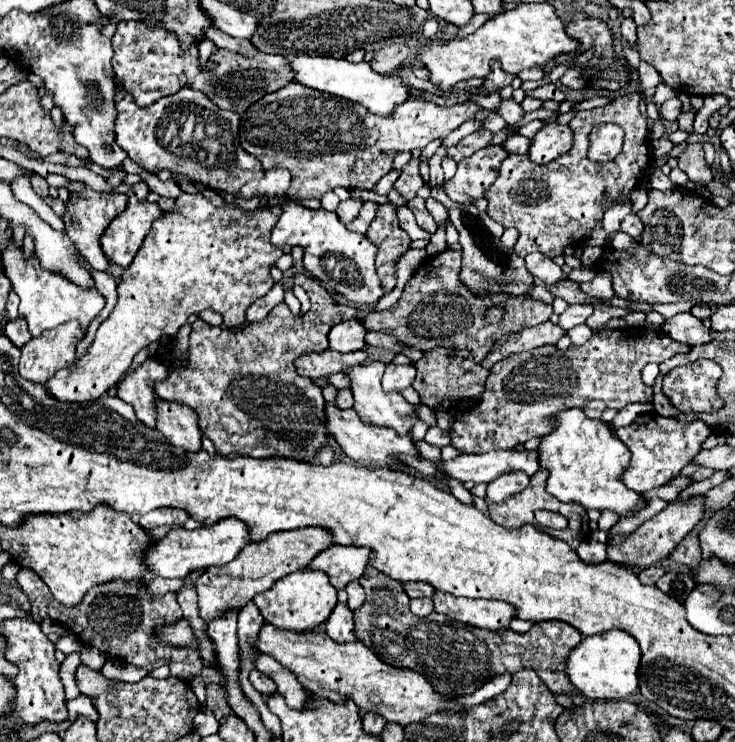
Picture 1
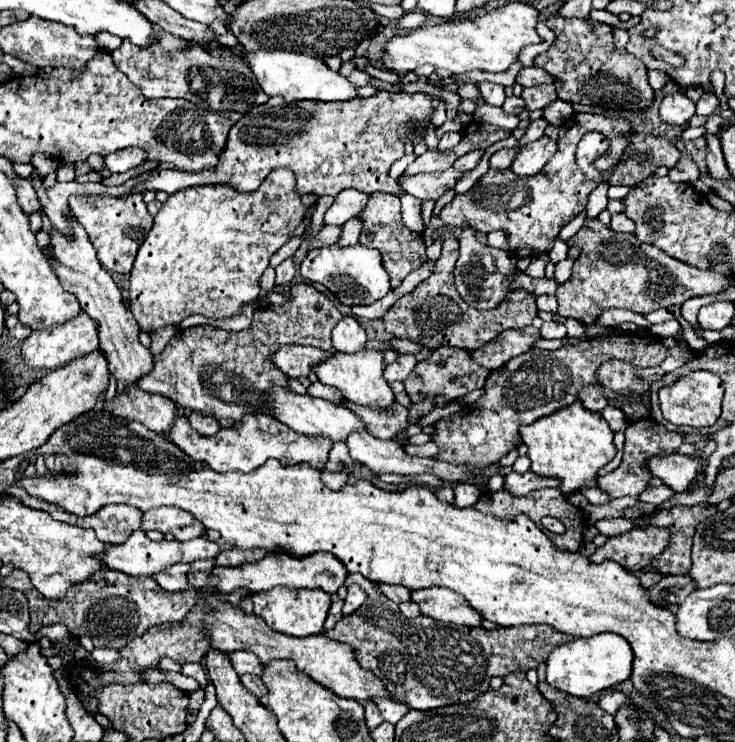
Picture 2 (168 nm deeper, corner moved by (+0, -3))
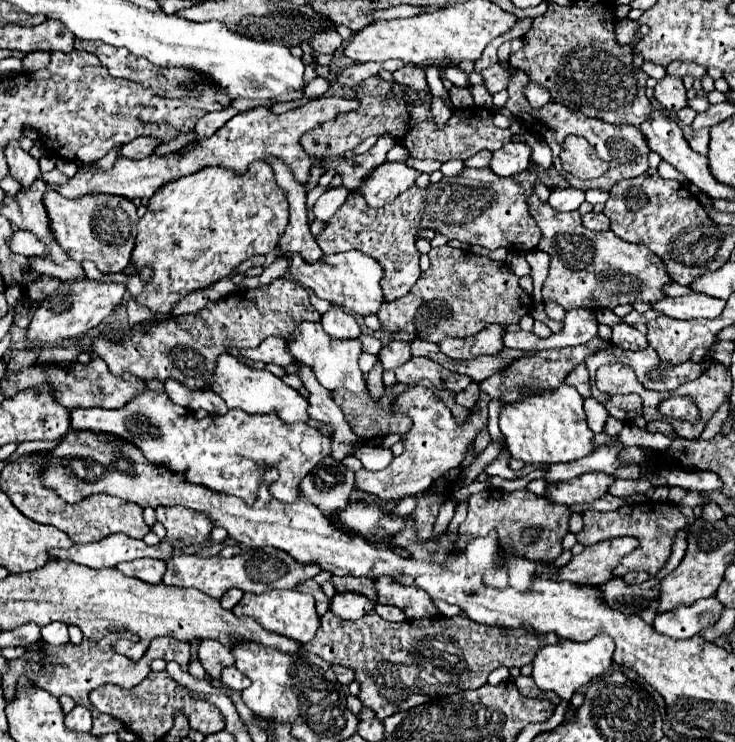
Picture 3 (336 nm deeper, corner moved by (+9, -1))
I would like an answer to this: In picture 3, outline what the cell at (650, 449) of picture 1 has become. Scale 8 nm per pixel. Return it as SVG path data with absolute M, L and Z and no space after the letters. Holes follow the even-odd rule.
M589 472L569 482L547 484L547 498L559 504L583 504L593 502L609 494L609 486L615 482L615 476L603 472Z

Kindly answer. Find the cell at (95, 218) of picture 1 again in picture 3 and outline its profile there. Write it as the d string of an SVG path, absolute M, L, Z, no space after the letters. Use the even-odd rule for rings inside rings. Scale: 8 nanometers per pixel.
M11 142L5 148L5 158L7 158L7 164L9 164L9 174L21 184L23 190L27 186L33 186L33 182L41 178L39 162L31 154L23 152L19 142Z

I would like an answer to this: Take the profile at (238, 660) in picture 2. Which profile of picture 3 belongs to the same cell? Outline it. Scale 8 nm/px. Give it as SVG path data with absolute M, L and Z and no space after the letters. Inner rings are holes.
M205 640L199 646L199 660L213 680L219 680L223 666L233 666L235 658L227 646L215 640Z

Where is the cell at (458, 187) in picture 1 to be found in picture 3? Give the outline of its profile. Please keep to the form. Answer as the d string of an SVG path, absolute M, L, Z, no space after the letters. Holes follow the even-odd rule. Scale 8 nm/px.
M385 162L375 168L359 192L365 196L369 206L381 208L393 202L403 190L409 190L419 176L421 172L405 162Z

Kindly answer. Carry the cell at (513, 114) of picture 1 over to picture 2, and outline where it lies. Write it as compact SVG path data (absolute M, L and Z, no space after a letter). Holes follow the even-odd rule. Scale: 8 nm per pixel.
M478 82L476 88L478 88L478 92L480 92L480 96L484 98L486 104L490 104L490 106L498 106L498 108L502 106L502 102L504 102L504 98L506 98L502 86L498 86L498 84L490 84L490 82Z

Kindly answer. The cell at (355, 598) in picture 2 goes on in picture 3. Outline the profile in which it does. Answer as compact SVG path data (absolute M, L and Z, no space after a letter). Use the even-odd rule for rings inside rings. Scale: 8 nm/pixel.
M337 592L331 600L331 612L343 620L357 620L373 610L373 602L359 592Z

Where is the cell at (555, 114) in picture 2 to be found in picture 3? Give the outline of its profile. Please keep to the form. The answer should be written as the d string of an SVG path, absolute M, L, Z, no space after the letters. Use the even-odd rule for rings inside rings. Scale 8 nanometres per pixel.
M531 82L531 84L525 88L525 96L527 96L527 100L529 100L529 104L531 104L533 108L543 108L543 104L547 104L547 102L551 100L549 92L545 90L545 86L535 84L535 82Z

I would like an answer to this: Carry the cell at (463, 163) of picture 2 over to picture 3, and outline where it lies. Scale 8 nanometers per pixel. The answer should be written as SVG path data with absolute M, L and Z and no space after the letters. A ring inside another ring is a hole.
M409 156L409 158L407 159L406 164L408 166L411 166L411 168L415 168L420 172L427 174L431 174L432 172L439 170L439 168L442 165L442 163L435 160L431 160L431 159L419 160L411 156Z

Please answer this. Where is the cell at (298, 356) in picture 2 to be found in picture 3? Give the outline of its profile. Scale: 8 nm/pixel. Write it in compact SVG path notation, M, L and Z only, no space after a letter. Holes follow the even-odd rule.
M277 336L265 338L253 350L243 350L241 356L247 360L253 360L253 362L265 362L265 364L277 364L277 366L293 364L293 358L287 350L287 342L283 338L277 338Z

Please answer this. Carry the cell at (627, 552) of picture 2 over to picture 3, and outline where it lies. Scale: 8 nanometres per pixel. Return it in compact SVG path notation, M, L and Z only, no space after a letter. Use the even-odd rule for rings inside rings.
M621 536L613 540L603 540L593 546L587 546L581 554L573 556L569 564L561 568L555 576L559 580L569 580L575 584L601 586L613 578L615 566L619 566L621 558L631 554L639 546L639 540L633 536Z

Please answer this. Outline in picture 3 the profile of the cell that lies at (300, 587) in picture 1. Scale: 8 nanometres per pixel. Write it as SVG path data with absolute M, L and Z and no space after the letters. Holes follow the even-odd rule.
M269 590L263 594L243 594L239 604L233 608L237 616L251 616L257 620L265 630L293 638L301 644L309 642L319 628L319 616L315 612L315 600L311 594L303 594L297 590Z

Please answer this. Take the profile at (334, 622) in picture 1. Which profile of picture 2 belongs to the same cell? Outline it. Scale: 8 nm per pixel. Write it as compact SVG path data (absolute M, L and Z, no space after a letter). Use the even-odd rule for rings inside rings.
M332 594L330 598L332 598L332 606L330 606L330 612L328 612L328 618L326 618L326 624L324 624L326 630L334 628L334 624L342 618L342 600L340 600L340 596Z

